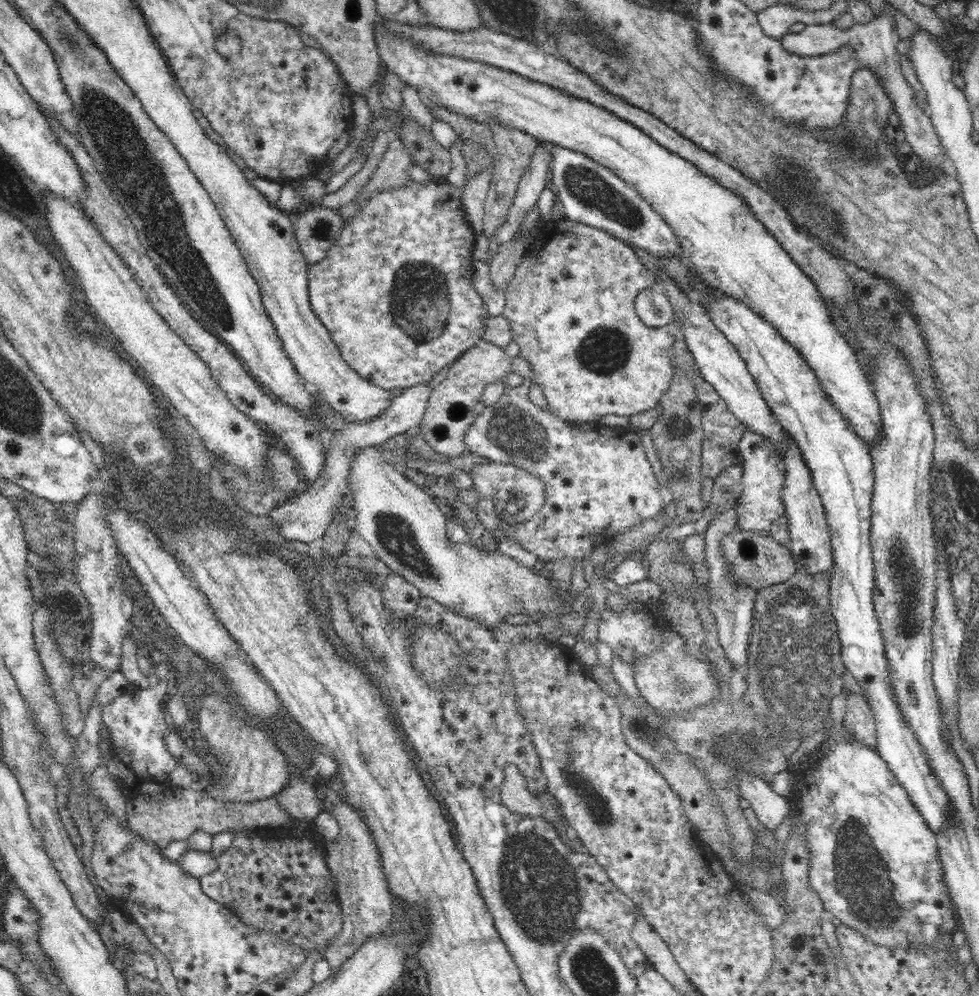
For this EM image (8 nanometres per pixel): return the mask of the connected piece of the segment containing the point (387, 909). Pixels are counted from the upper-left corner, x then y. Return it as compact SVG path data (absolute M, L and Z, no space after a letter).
M344 798L340 800L340 804L334 806L334 810L330 814L338 820L340 832L334 842L324 842L324 860L328 864L330 880L334 884L334 892L336 892L338 904L344 914L344 920L342 920L344 928L338 934L336 942L324 952L324 960L336 972L342 968L342 964L350 956L354 956L354 952L358 952L364 946L364 942L368 942L370 938L374 938L378 934L390 934L388 924L392 920L394 898L388 890L388 884L386 884L384 872L382 872L380 856L374 846L376 840L370 838L368 826L364 826L362 816L358 812L354 812L346 804Z

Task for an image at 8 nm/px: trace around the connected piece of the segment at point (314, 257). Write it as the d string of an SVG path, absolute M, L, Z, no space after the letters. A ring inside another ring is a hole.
M322 204L304 210L298 220L294 220L296 238L306 262L318 264L328 256L328 250L338 242L346 228L346 220L338 216L340 212L330 210Z

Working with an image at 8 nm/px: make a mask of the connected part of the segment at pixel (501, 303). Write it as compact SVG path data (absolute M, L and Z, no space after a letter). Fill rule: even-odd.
M472 262L470 280L472 280L478 296L482 298L488 316L492 318L492 316L504 314L506 294L502 290L496 290L494 288L494 282L490 280L490 266L484 264L484 262Z

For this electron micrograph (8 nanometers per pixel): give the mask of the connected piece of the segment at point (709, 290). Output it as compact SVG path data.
M544 144L550 148L550 186L558 192L558 200L564 206L564 214L568 220L598 228L616 236L630 248L646 250L656 258L676 258L682 266L688 266L688 274L692 272L696 280L704 284L704 290L696 290L696 298L702 308L710 314L712 322L726 336L740 356L746 360L750 374L756 378L764 400L770 410L782 422L788 436L796 442L808 470L812 472L812 482L822 498L826 520L832 536L832 556L834 570L830 576L830 604L838 624L840 640L842 640L842 662L864 694L870 712L876 724L876 752L884 758L888 768L894 772L898 782L904 786L908 796L912 798L914 808L928 822L934 834L944 832L952 826L952 818L956 818L954 804L950 794L940 786L928 756L924 754L924 746L920 744L914 730L908 726L904 712L900 710L892 672L888 668L888 660L884 654L884 640L880 634L880 624L874 612L874 556L872 556L872 494L874 494L874 458L870 454L868 444L856 434L848 418L842 416L838 406L832 404L828 394L822 390L816 372L806 364L802 354L780 336L780 332L768 320L760 318L748 304L732 294L726 294L712 284L708 284L694 264L684 254L680 240L666 224L662 214L656 214L644 196L636 190L636 186L624 182L606 166L598 164L590 156L582 152L568 150L564 146Z

